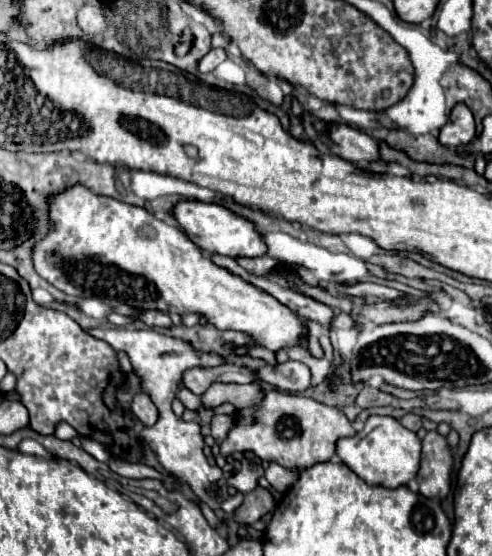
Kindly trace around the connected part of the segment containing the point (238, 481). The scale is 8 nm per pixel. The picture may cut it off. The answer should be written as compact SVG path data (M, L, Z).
M243 459L240 470L229 477L226 484L237 488L243 494L251 492L257 486L257 466L251 460Z

